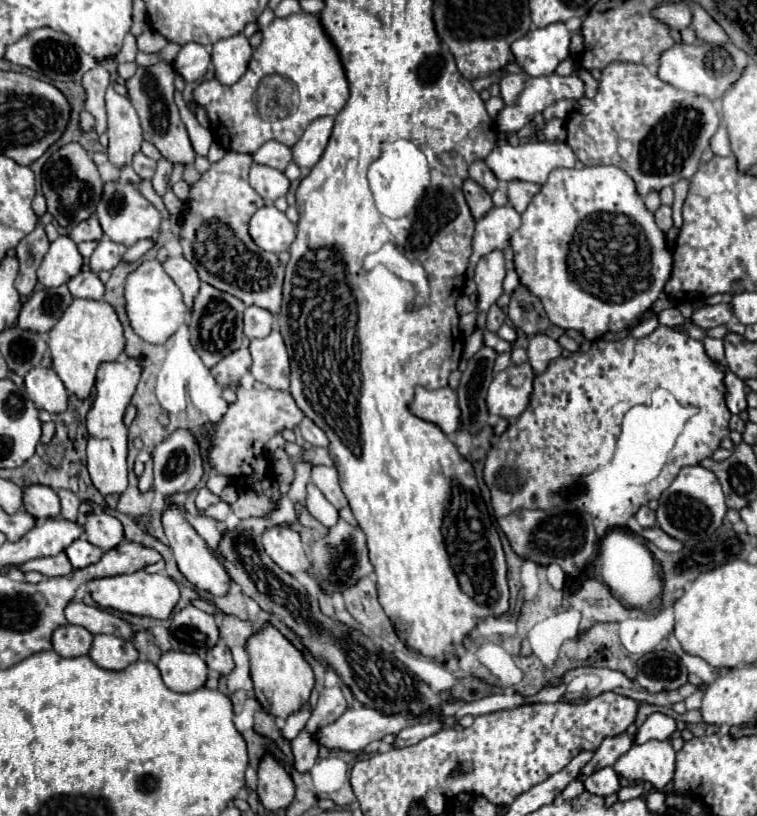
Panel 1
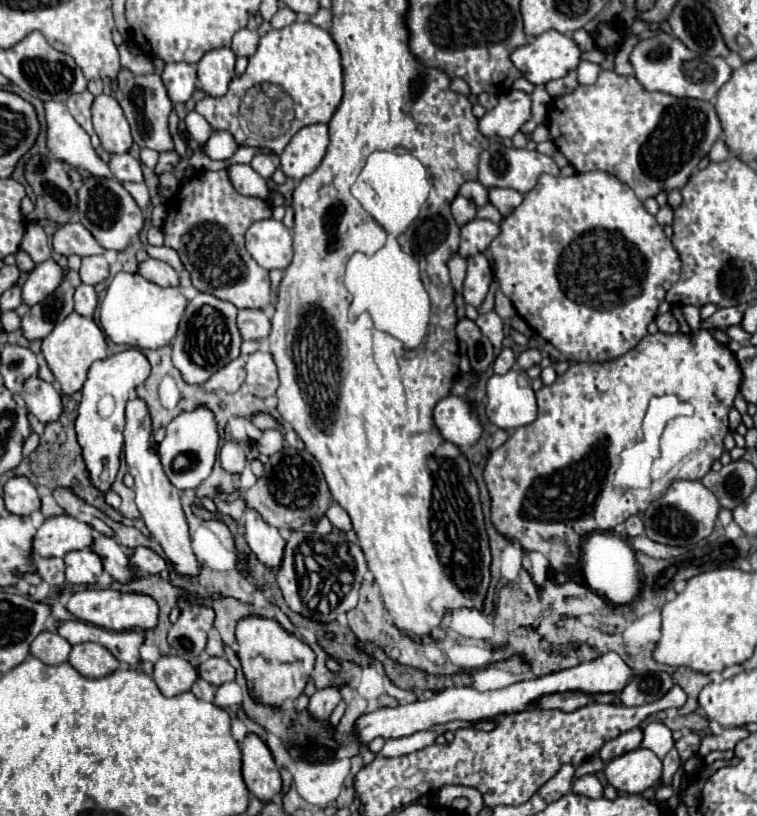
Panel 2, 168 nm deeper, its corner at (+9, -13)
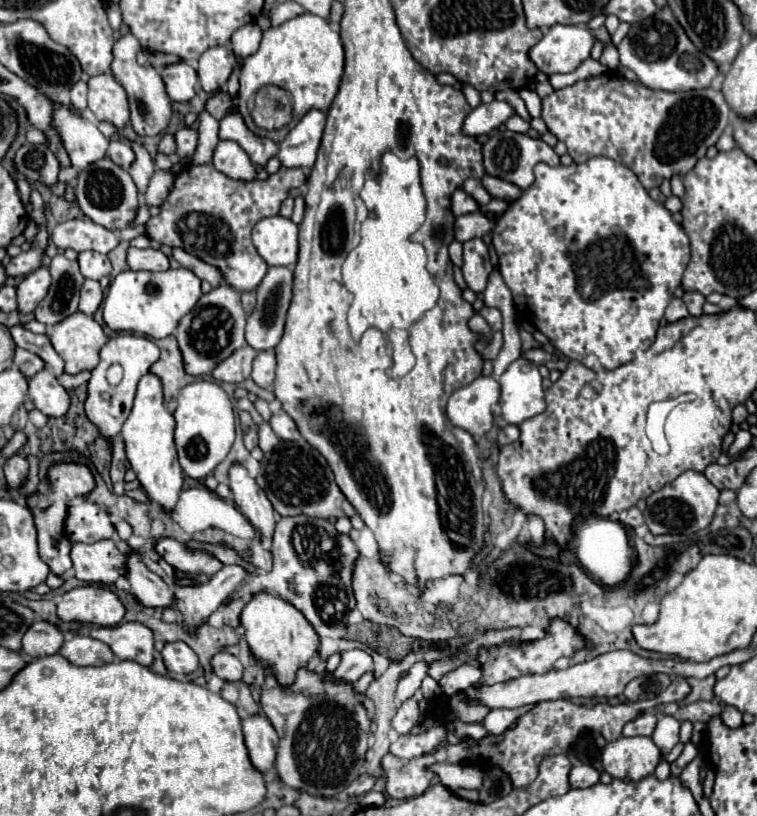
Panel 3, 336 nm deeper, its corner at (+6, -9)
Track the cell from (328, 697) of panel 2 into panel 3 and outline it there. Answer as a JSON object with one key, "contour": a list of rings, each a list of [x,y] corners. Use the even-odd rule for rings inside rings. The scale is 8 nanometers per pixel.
{"contour":[[[361,649],[353,651],[343,651],[341,653],[341,663],[333,671],[333,681],[343,681],[343,683],[355,683],[361,675],[369,673],[373,669],[371,655],[367,655]]]}

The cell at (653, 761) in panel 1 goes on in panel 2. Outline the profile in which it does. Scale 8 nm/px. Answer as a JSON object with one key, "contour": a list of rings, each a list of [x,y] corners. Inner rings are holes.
{"contour":[[[638,747],[610,759],[604,775],[608,783],[622,793],[642,793],[660,781],[662,761],[650,749]]]}

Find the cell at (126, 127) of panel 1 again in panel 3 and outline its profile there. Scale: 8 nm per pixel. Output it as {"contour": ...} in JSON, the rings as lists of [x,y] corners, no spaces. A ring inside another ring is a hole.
{"contour":[[[103,73],[89,79],[89,109],[99,121],[109,121],[117,131],[129,123],[129,103],[125,89],[115,81],[111,73]]]}

